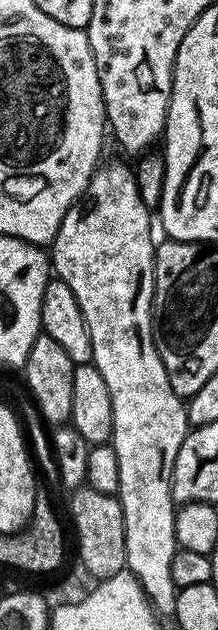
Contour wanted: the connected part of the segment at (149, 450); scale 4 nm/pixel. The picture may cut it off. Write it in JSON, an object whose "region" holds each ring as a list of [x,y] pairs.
{"region":[[[111,161],[100,164],[91,177],[91,182],[87,192],[75,202],[61,227],[57,231],[55,240],[49,249],[49,260],[53,266],[53,273],[58,280],[63,281],[73,295],[77,295],[77,303],[81,307],[81,315],[87,324],[89,339],[91,340],[91,360],[101,371],[101,376],[105,378],[105,387],[109,387],[109,399],[113,399],[113,431],[109,444],[117,451],[117,468],[121,470],[121,483],[117,494],[121,503],[121,511],[125,515],[125,555],[127,556],[126,568],[131,570],[136,581],[143,589],[143,594],[147,596],[147,601],[156,614],[174,614],[179,608],[177,595],[179,590],[173,583],[173,559],[177,542],[175,540],[175,514],[177,506],[171,494],[171,480],[173,479],[173,467],[177,463],[177,451],[181,451],[181,443],[186,439],[189,432],[189,422],[187,420],[187,407],[184,398],[178,397],[169,383],[169,375],[165,375],[165,363],[161,363],[161,355],[155,346],[155,332],[151,330],[151,304],[155,302],[155,246],[156,242],[151,241],[151,221],[153,225],[153,213],[147,210],[147,205],[143,202],[143,197],[139,194],[139,185],[135,182],[135,177],[131,174],[131,169],[127,165],[122,165],[119,161]]]}

